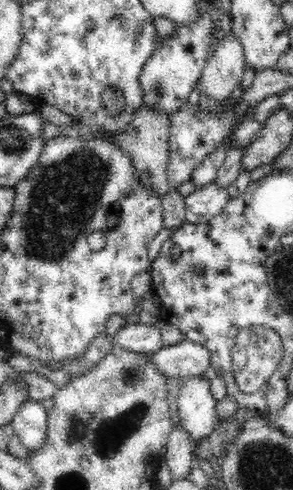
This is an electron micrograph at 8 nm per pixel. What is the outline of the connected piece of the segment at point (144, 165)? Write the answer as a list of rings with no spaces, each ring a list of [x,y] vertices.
[[[140,108],[133,115],[132,123],[116,133],[99,133],[95,135],[100,138],[106,138],[114,142],[118,148],[126,150],[128,156],[132,159],[135,171],[139,174],[140,180],[145,183],[145,187],[157,195],[164,197],[171,189],[168,181],[167,171],[169,165],[169,129],[170,112],[158,112],[150,108]]]

